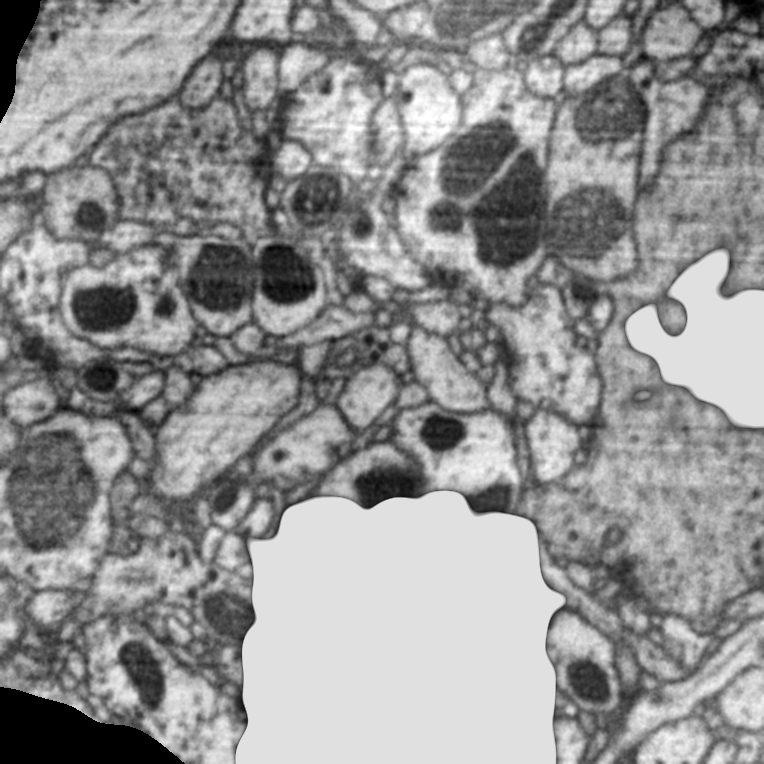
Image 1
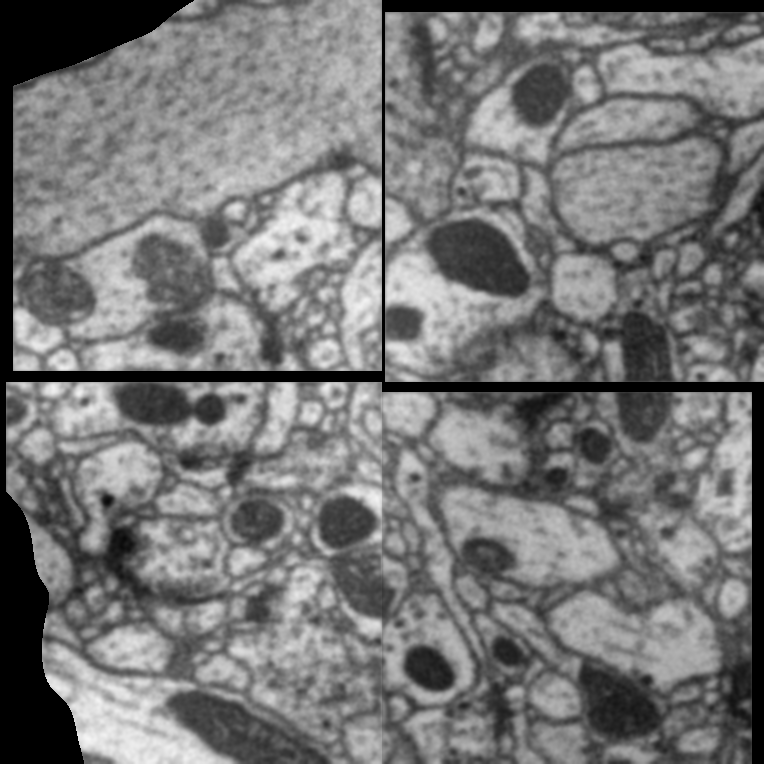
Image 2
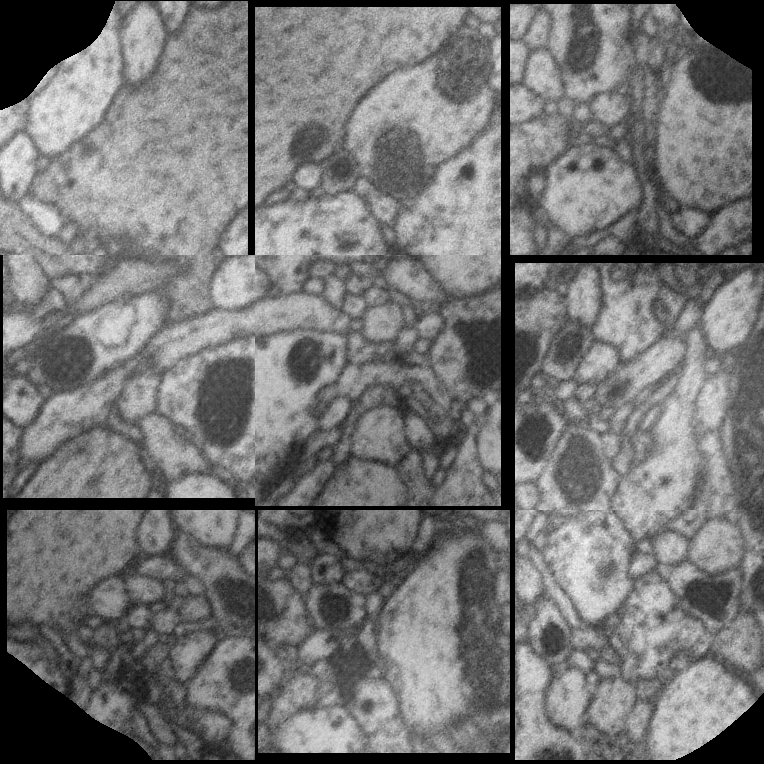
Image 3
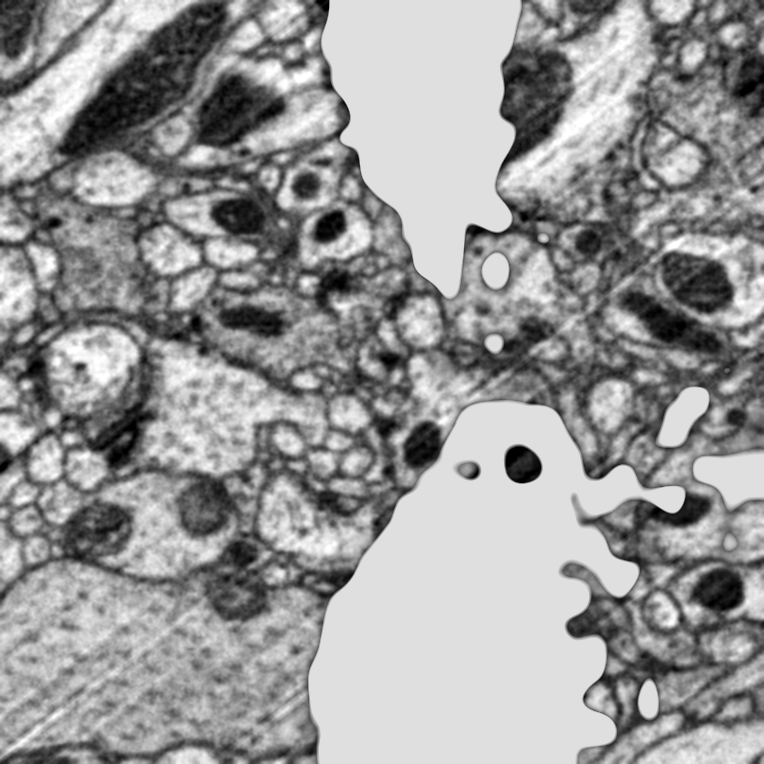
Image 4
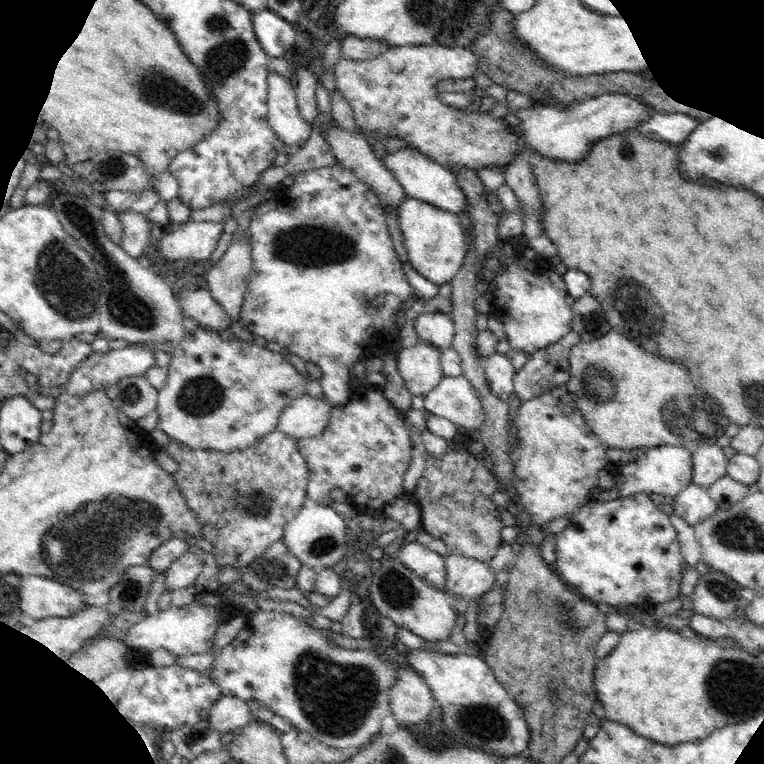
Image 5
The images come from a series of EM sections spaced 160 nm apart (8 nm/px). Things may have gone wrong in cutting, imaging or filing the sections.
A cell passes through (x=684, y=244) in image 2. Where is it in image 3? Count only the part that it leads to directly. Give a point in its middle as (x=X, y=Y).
(x=140, y=589)

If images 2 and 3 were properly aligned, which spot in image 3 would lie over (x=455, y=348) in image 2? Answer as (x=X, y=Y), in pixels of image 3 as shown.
(x=300, y=421)

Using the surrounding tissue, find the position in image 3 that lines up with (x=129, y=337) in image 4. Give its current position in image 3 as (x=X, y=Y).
(x=577, y=234)

